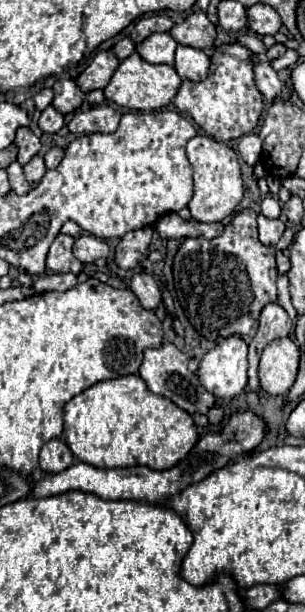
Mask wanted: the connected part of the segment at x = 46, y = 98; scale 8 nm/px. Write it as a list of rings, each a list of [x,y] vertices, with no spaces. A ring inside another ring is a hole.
[[[42,89],[40,93],[36,93],[36,95],[34,95],[36,109],[38,109],[38,111],[44,111],[44,109],[46,109],[46,107],[52,103],[52,99],[54,99],[52,89]]]

